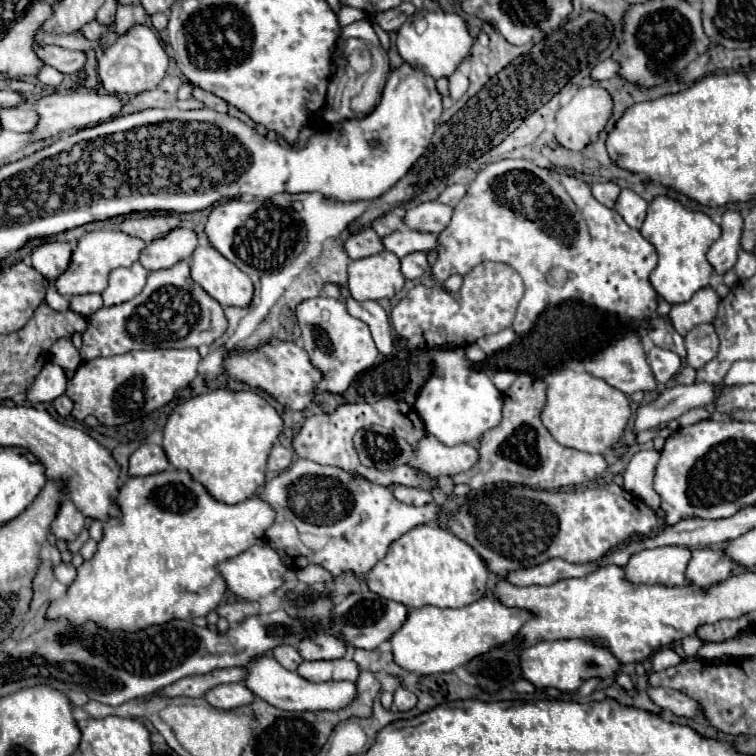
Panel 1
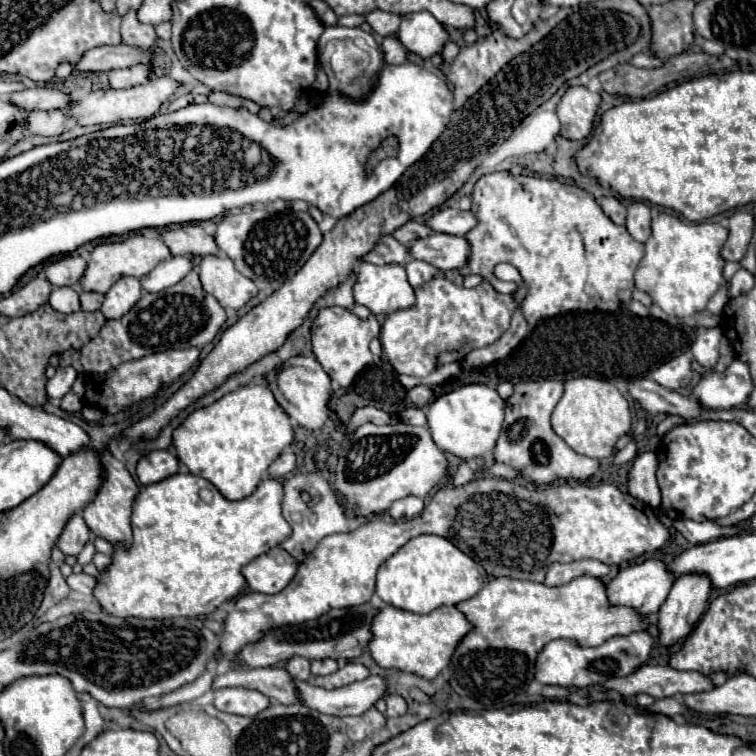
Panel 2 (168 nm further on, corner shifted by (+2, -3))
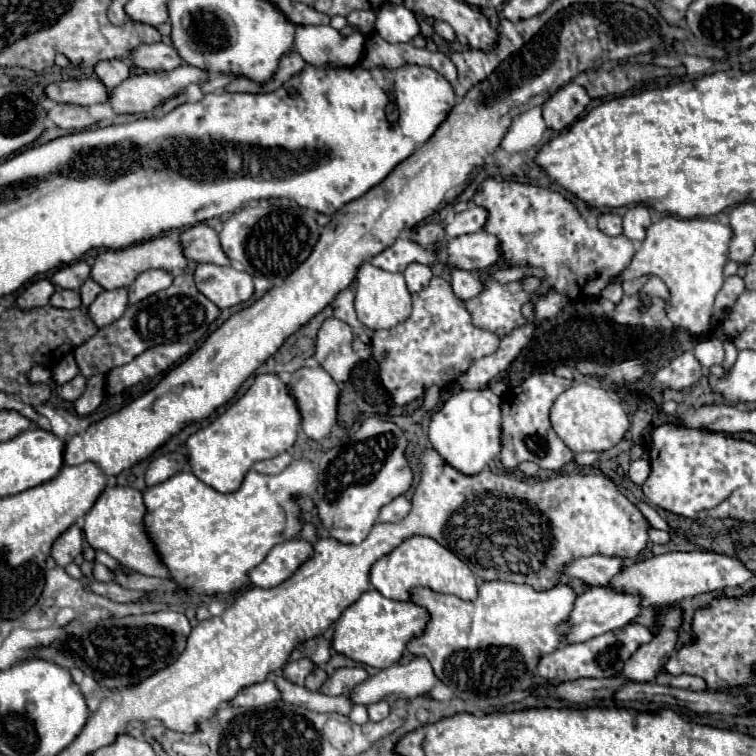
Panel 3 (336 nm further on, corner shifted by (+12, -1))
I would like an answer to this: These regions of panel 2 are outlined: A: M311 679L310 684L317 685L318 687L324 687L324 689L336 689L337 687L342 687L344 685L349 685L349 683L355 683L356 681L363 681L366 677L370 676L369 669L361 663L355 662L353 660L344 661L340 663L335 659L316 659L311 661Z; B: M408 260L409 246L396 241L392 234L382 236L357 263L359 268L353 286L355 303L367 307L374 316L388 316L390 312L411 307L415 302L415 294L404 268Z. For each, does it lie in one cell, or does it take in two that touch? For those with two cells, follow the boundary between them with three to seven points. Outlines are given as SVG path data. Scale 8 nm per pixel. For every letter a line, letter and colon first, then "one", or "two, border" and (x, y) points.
A: two, border (340, 664), (333, 672), (313, 676)
B: two, border (360, 261), (364, 260), (374, 264), (398, 262), (403, 266)

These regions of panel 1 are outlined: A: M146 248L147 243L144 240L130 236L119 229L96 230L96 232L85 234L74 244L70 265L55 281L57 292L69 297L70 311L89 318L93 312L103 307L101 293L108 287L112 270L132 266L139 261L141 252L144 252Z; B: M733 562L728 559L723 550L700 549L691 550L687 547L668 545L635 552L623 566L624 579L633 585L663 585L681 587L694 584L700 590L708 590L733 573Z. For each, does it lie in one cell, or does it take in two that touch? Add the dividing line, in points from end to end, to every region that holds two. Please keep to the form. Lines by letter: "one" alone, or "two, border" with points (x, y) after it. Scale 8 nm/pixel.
A: two, border (100, 293), (91, 292), (69, 297)
B: two, border (691, 552), (684, 573), (686, 583)

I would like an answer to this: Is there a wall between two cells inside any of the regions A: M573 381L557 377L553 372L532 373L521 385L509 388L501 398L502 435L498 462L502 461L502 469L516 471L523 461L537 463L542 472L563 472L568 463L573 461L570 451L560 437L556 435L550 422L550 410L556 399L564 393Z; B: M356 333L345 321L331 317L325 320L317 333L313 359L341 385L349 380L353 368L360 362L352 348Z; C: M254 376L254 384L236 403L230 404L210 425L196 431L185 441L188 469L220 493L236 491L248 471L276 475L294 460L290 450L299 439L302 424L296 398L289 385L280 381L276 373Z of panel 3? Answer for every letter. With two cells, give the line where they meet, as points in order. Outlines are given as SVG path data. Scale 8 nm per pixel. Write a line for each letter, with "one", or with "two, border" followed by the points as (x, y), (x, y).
A: one
B: one
C: two, border (289, 451), (287, 450), (270, 458), (258, 460), (251, 469)

